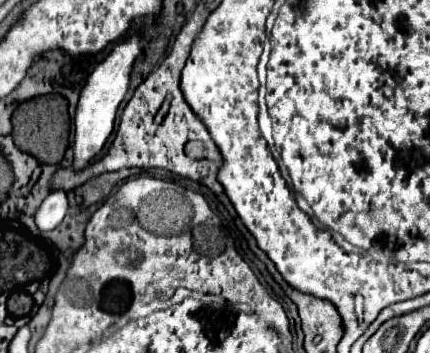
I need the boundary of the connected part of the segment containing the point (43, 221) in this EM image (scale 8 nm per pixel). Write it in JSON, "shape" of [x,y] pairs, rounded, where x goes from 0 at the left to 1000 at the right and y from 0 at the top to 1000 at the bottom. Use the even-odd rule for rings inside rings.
{"shape":[[[147,535],[119,541],[81,609],[86,643],[95,654],[123,654],[156,609],[156,592],[160,592],[160,564],[156,564],[151,541]]]}

